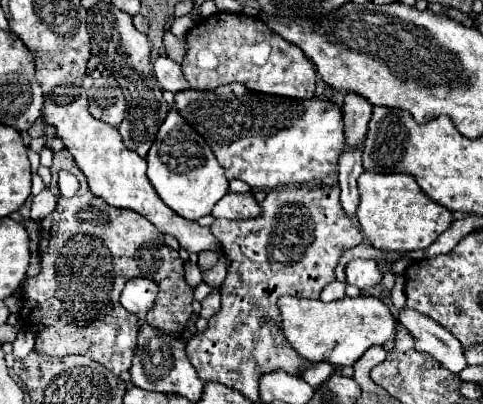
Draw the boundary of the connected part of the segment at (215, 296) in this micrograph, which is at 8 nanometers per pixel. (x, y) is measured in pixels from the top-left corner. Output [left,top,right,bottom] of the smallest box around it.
[200,289,220,319]

